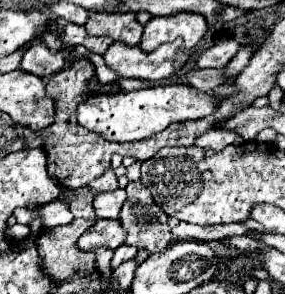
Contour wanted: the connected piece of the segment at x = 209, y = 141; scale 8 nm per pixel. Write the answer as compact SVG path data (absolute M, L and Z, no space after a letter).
M218 127L218 129L210 129L210 133L204 133L202 137L198 137L194 145L214 149L214 151L222 151L226 145L234 143L236 139L238 139L238 133L234 133L234 129Z

